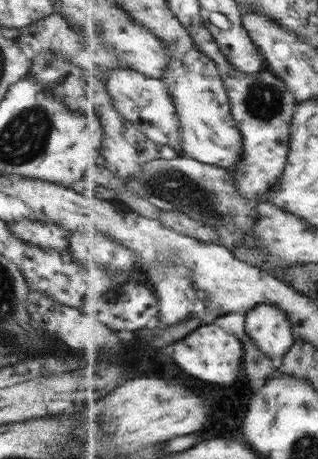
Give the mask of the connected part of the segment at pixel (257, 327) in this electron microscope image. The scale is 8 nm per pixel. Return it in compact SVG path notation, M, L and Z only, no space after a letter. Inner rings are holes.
M262 303L247 313L246 332L257 348L269 358L285 356L294 345L293 326L282 309Z

